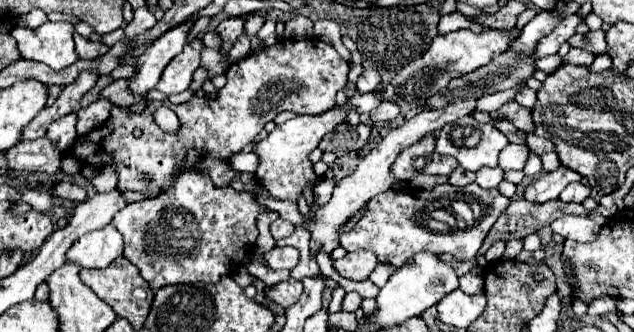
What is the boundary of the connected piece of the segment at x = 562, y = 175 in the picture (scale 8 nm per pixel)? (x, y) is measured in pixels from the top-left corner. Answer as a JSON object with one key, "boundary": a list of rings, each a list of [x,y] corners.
{"boundary":[[[559,166],[557,170],[545,172],[539,180],[531,182],[531,184],[525,188],[523,196],[525,196],[527,200],[531,200],[531,202],[541,204],[541,202],[547,202],[547,200],[557,198],[567,184],[577,182],[577,180],[581,180],[581,178],[583,178],[583,176],[579,176],[575,170],[571,170],[571,168],[567,168],[567,166]]]}

